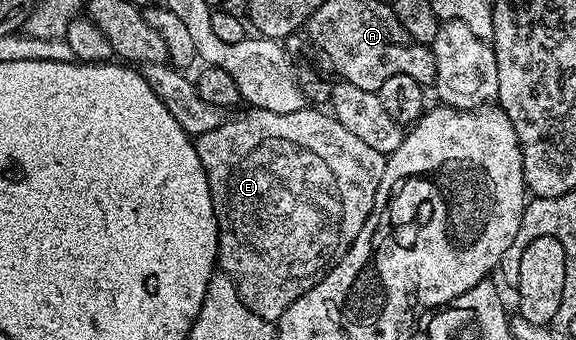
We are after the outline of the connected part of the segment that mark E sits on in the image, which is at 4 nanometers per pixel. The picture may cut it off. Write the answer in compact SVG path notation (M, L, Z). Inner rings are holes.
M306 106L291 114L275 114L262 108L249 108L242 116L237 116L234 120L226 119L218 128L207 130L207 134L198 136L195 140L199 162L207 174L211 202L217 219L217 262L220 271L231 278L231 282L235 286L239 298L247 306L247 310L259 314L259 318L270 322L280 320L287 310L287 306L291 306L291 302L295 302L303 294L307 294L307 290L311 290L311 286L319 283L341 261L343 254L347 254L347 250L355 242L355 238L359 238L359 230L363 230L363 226L375 206L375 194L379 190L379 182L383 178L386 153L367 146L367 142L355 138L355 134L351 134L351 130L347 130L347 126L343 126L332 114L328 111L321 111L325 110Z

